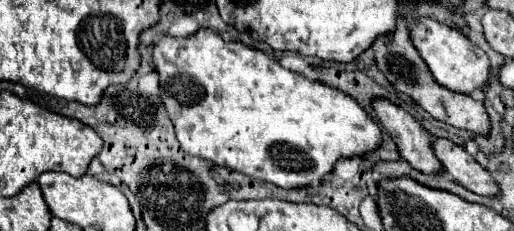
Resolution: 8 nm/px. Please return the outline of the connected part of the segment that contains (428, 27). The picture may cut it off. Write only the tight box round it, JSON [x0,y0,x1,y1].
[408,18,488,94]

